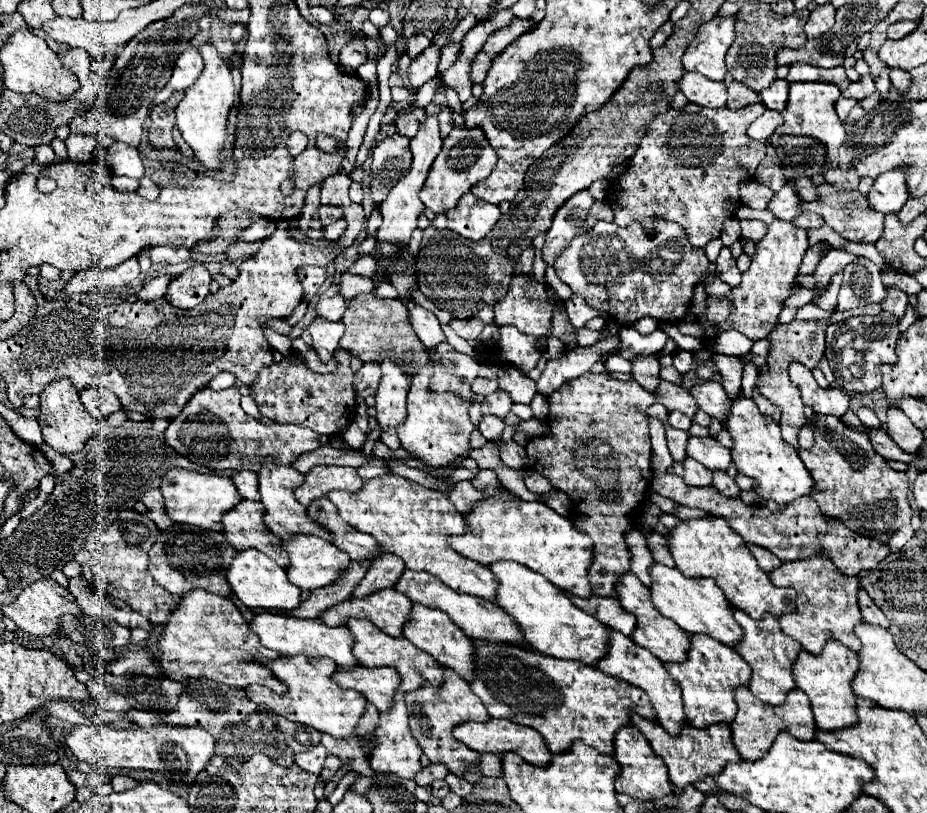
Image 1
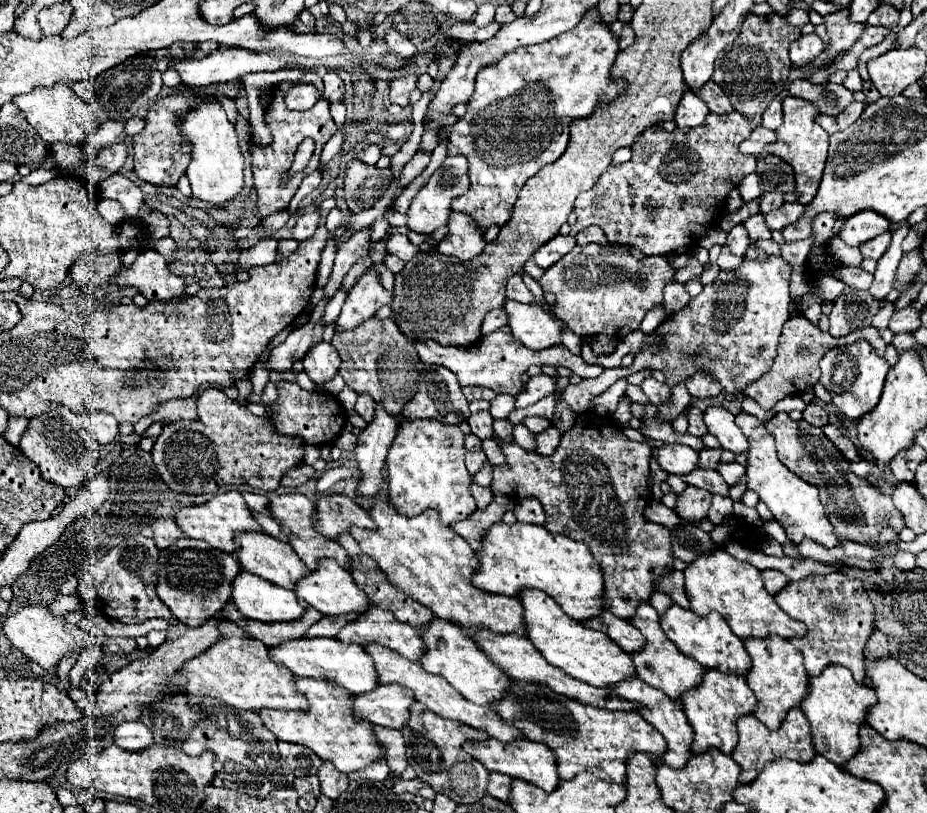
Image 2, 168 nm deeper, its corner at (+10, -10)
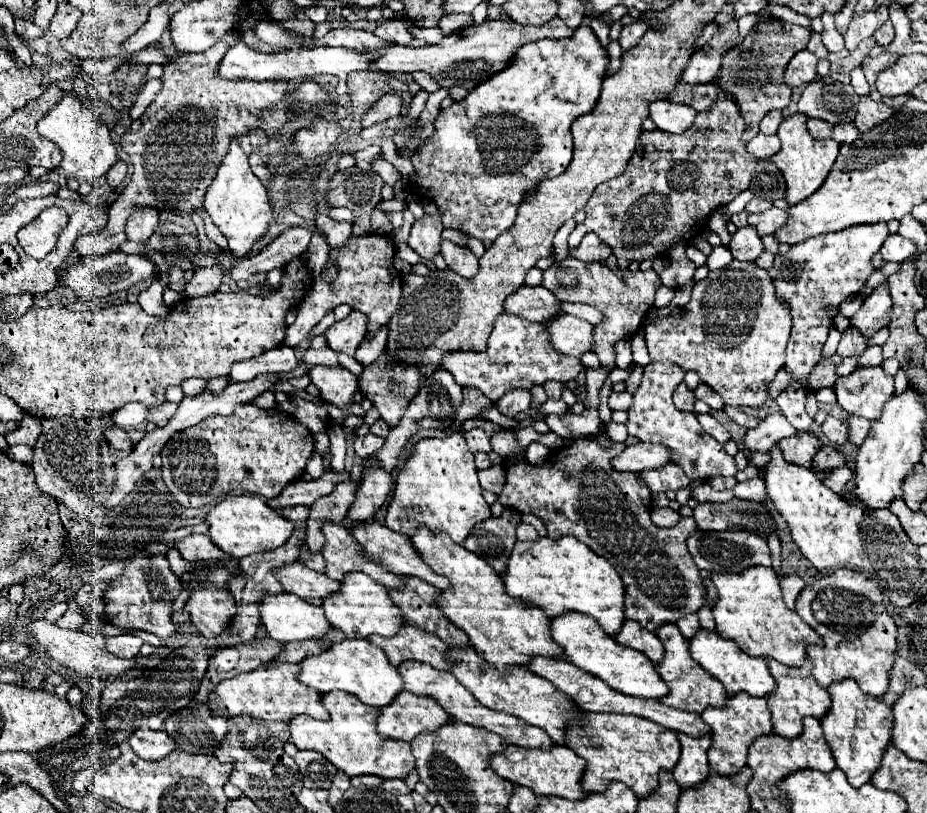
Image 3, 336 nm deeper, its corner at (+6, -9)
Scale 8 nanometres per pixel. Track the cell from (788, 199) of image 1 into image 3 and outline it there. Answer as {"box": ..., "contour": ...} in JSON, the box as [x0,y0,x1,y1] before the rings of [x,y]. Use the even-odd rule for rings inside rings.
{"box":[728,227,764,261],"contour":[[[742,227],[732,235],[732,241],[728,245],[730,253],[738,261],[756,261],[764,253],[764,245],[760,241],[760,235],[754,227]]]}

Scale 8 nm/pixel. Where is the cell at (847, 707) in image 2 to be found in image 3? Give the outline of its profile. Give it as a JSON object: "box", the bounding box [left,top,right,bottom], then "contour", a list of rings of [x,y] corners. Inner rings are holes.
{"box":[822,679,894,787],"contour":[[[852,679],[832,683],[828,687],[832,697],[832,707],[822,719],[824,737],[834,753],[838,769],[842,769],[852,787],[862,787],[872,779],[882,763],[882,755],[890,745],[890,729],[894,723],[892,709],[882,701],[882,697],[870,697],[858,689]]]}

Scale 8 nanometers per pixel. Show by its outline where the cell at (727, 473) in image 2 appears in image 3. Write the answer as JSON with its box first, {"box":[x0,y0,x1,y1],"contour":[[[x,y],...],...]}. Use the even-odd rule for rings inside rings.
{"box":[628,361,738,481],"contour":[[[652,361],[644,367],[644,377],[640,387],[634,393],[634,401],[628,409],[628,435],[660,443],[670,451],[670,463],[682,467],[682,471],[688,475],[690,481],[694,479],[710,479],[710,477],[734,477],[738,473],[734,459],[724,451],[724,445],[714,441],[708,433],[702,433],[702,427],[698,425],[698,419],[694,413],[684,413],[674,407],[672,393],[676,385],[680,385],[684,379],[684,369],[678,369],[672,361]]]}

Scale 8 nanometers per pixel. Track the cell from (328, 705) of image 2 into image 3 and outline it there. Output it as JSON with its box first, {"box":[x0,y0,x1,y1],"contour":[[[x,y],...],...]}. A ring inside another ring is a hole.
{"box":[290,693,416,779],"contour":[[[328,693],[322,697],[322,701],[330,711],[330,721],[316,721],[306,715],[290,721],[290,737],[298,749],[312,749],[322,753],[336,769],[344,771],[348,777],[376,775],[382,779],[406,779],[410,775],[410,771],[416,767],[410,743],[382,739],[378,735],[378,709],[364,705],[358,697],[348,693]]]}

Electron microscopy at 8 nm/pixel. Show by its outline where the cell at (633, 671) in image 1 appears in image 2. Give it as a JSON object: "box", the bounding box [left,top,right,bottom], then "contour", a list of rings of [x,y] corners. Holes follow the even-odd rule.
{"box":[606,678,692,768],"contour":[[[626,678],[626,682],[618,682],[618,686],[606,686],[608,690],[616,692],[622,700],[628,700],[628,702],[634,702],[638,708],[636,712],[648,720],[664,738],[666,738],[666,756],[664,756],[664,762],[670,766],[670,768],[680,768],[686,764],[686,760],[690,758],[690,744],[692,744],[692,730],[690,730],[690,724],[686,722],[686,714],[682,712],[682,708],[672,702],[672,698],[666,698],[666,694],[662,694],[662,690],[654,688],[654,686],[646,686],[646,682],[642,682],[640,678]]]}

